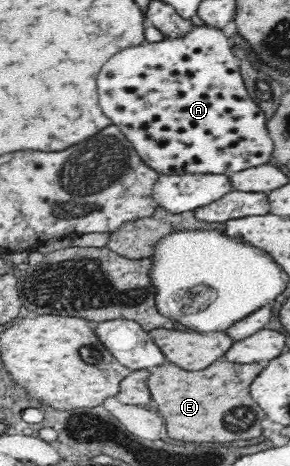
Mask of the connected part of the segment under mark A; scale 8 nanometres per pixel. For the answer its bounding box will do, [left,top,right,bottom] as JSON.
[96,26,274,176]

